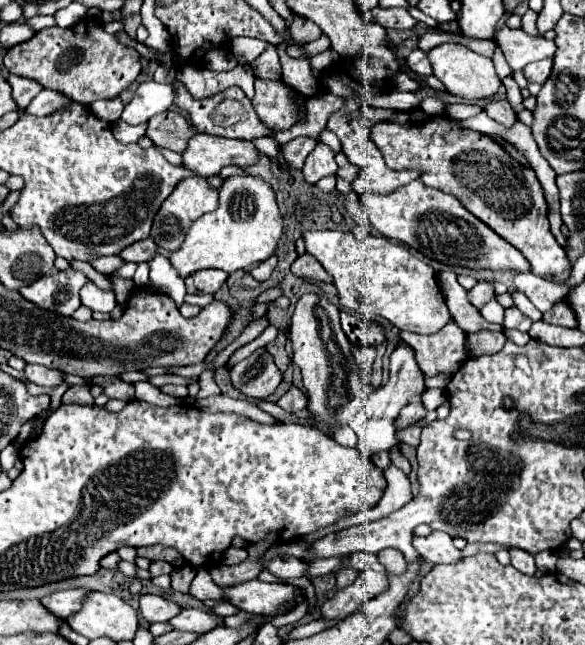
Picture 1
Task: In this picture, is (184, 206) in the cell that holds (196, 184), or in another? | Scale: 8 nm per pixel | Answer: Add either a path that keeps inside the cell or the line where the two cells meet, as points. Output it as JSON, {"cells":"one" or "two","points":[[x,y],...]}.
{"cells":"one","points":[[193,197]]}

